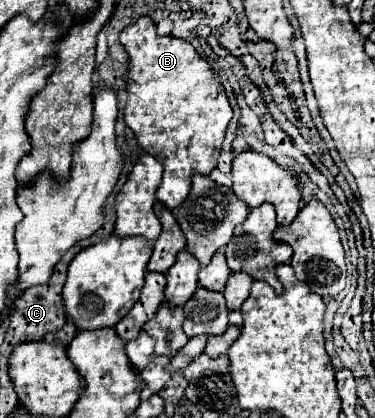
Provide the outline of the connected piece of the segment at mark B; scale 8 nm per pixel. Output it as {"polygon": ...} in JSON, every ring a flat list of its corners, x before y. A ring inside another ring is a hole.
{"polygon":[[143,16,135,24,127,26,121,32,119,40,129,54,129,70,125,74,127,92,129,92,127,106,123,112,125,124,135,132,139,146,163,164,163,168,165,168,163,182,159,184,155,196,169,210,173,210,187,198,189,188,191,188,191,176,197,172,209,174,217,166,225,128,227,128,229,120,233,118,233,108,229,104,229,98,225,94,225,88,223,88,219,76,213,72,213,68,207,64,207,60,199,58,195,48,181,38,159,36,155,22,151,18]]}

